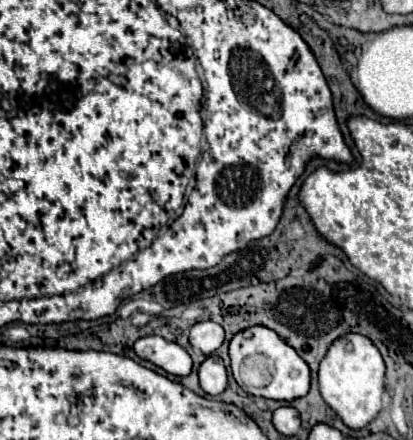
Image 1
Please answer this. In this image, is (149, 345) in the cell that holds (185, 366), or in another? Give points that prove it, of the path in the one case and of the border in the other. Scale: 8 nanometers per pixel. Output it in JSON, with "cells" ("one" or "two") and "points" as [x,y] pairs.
{"cells":"one","points":[[157,347]]}

